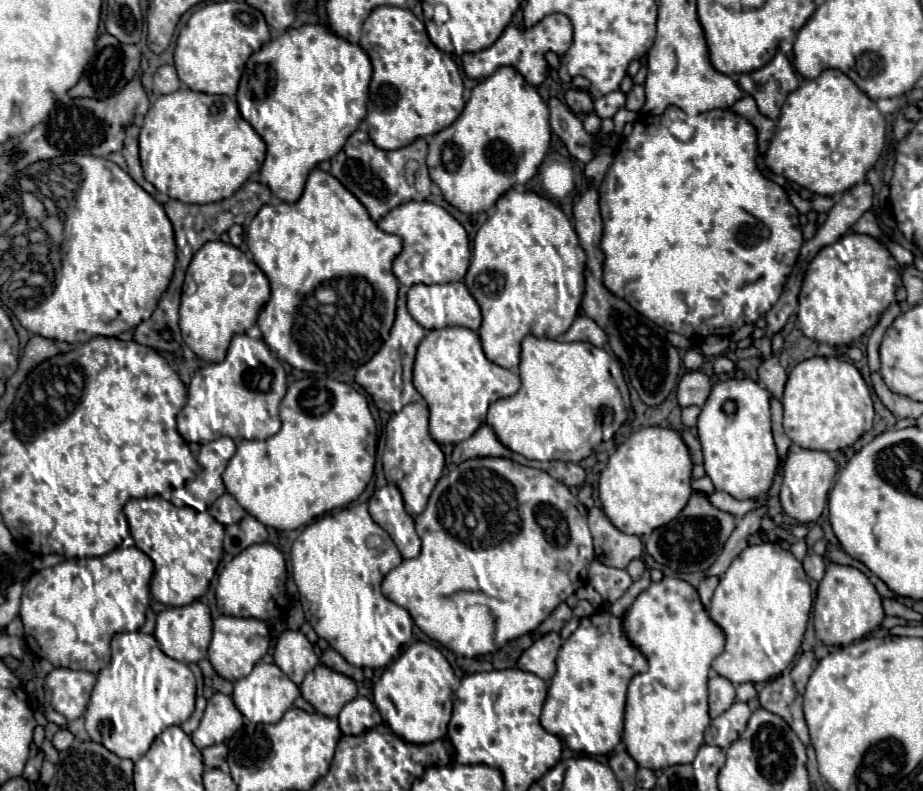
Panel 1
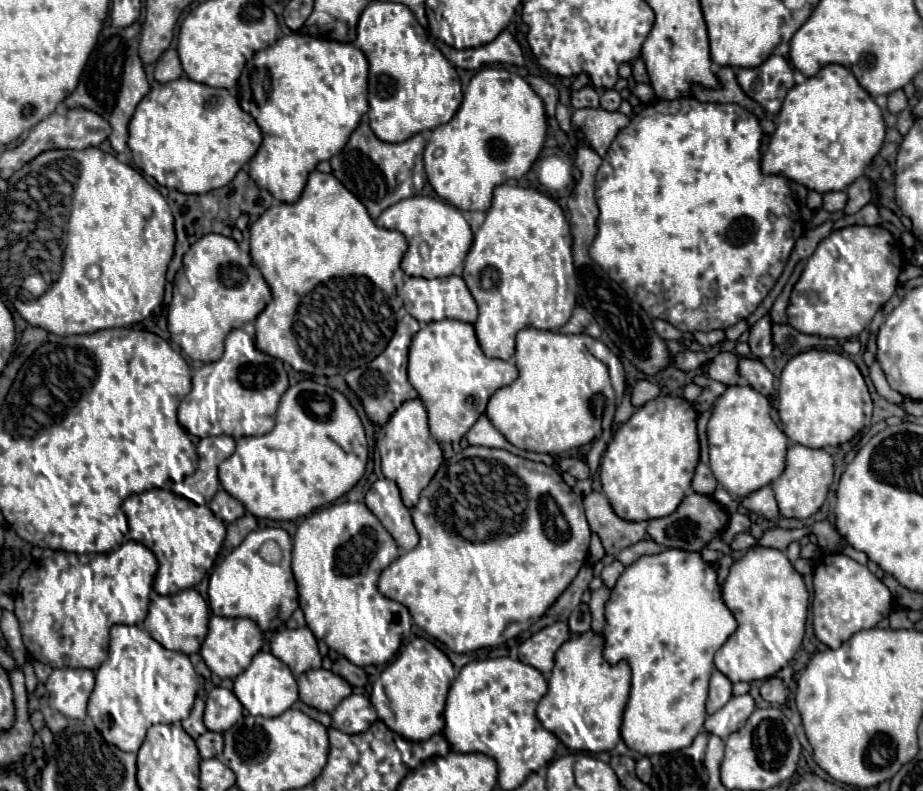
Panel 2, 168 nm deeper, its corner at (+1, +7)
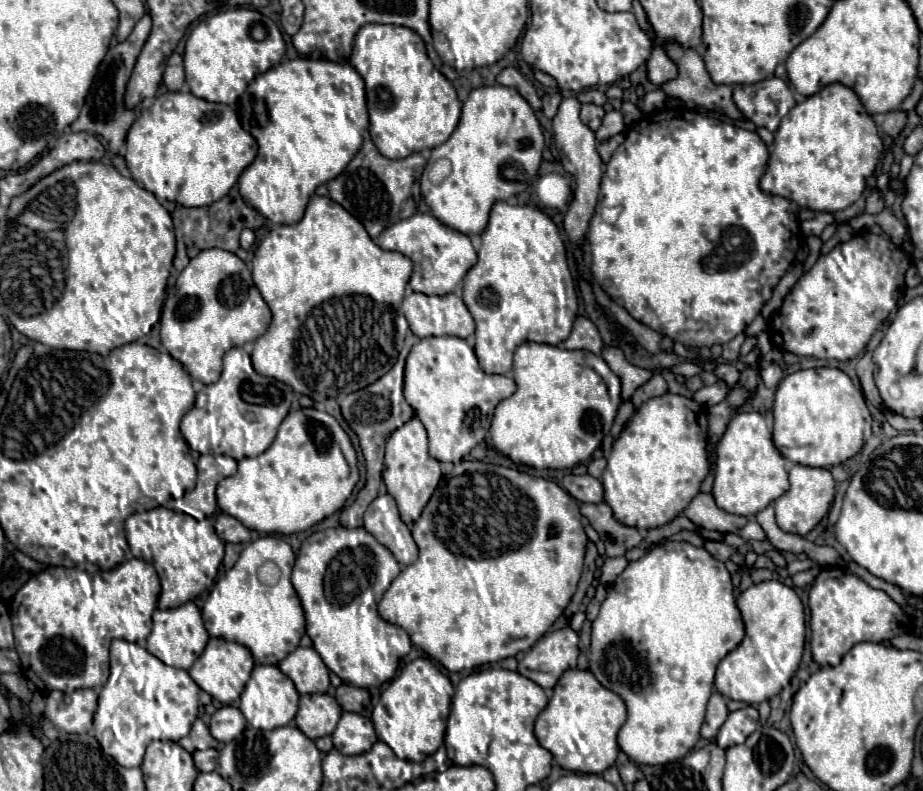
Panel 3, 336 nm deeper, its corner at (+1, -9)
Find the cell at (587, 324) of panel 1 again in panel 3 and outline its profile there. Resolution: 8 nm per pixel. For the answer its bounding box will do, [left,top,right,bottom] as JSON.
[563,316,603,354]

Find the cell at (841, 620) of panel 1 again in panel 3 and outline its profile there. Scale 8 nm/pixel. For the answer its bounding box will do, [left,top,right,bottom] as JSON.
[809,568,907,666]

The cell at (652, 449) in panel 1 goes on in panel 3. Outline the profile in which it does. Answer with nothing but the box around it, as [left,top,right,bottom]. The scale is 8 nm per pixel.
[601,394,709,530]

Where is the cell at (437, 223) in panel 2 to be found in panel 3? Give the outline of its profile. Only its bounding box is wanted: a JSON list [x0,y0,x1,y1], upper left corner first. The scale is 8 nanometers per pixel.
[381,214,477,294]

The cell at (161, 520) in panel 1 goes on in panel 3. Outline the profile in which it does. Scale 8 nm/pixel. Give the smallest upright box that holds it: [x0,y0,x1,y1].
[125,506,223,608]

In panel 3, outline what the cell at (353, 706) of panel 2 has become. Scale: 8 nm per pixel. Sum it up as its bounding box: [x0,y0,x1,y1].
[333,712,377,754]

